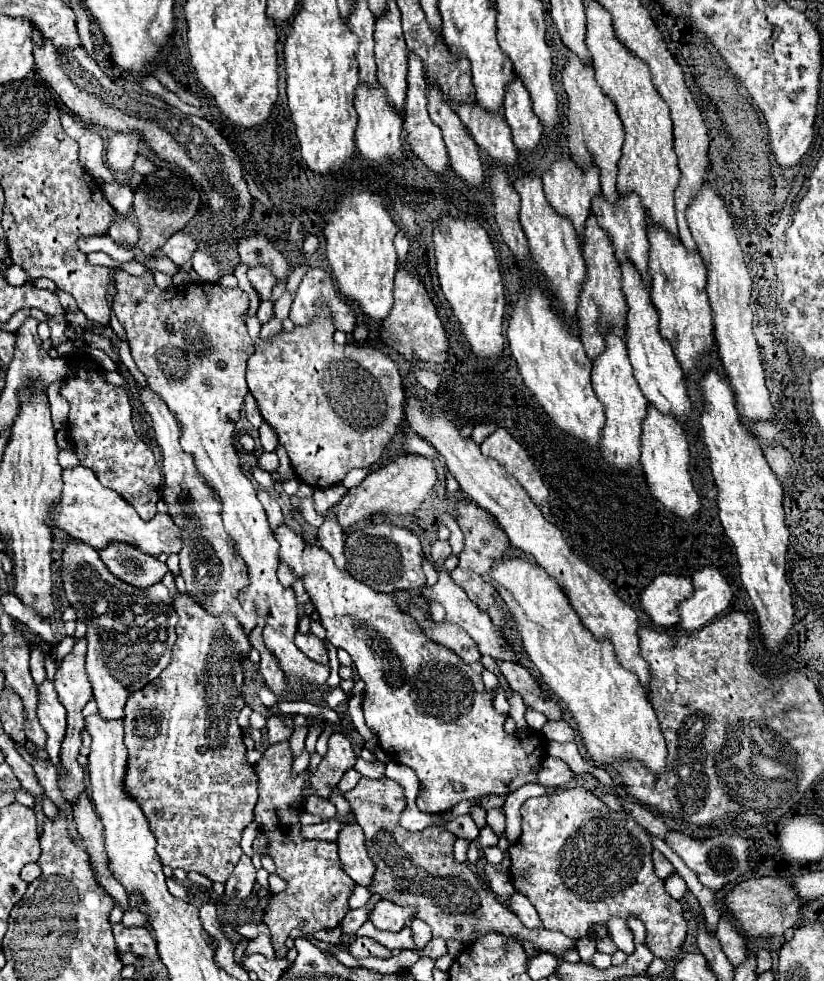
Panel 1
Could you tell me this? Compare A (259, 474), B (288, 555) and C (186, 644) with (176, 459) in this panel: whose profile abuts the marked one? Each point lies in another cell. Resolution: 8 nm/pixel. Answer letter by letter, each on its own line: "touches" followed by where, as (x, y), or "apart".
A: apart
B: apart
C: touches (218, 614)

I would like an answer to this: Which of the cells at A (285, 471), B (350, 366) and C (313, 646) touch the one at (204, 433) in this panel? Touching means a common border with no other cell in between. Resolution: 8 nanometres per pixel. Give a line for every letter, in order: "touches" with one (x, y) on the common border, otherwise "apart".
A: apart
B: touches (246, 366)
C: touches (304, 654)

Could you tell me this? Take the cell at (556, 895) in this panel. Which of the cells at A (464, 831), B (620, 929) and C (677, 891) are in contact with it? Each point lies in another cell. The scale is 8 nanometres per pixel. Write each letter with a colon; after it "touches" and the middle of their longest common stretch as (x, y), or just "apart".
A: apart
B: touches (615, 916)
C: touches (669, 893)

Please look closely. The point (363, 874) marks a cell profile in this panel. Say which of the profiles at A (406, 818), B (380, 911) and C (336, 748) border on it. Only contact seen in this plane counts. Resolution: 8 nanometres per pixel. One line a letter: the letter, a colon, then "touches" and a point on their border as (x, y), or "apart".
A: apart
B: apart
C: touches (342, 866)

